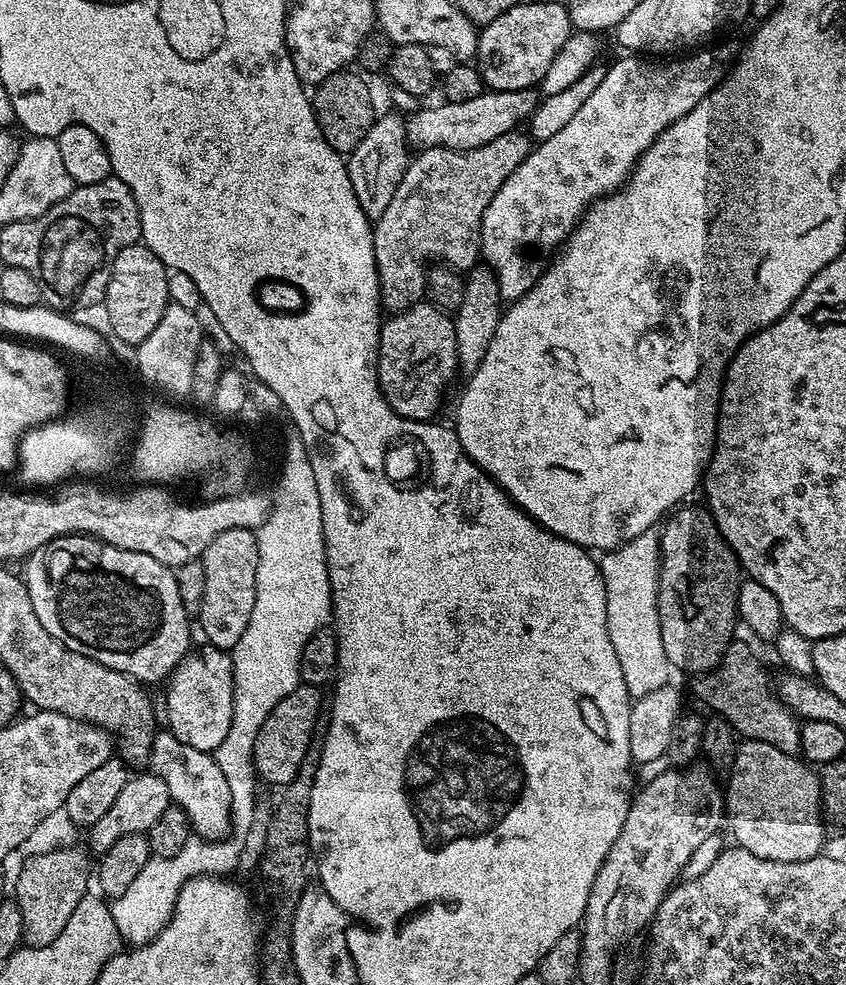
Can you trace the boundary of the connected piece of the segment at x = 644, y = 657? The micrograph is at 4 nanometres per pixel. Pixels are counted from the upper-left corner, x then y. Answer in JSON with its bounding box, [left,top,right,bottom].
[598,531,670,698]

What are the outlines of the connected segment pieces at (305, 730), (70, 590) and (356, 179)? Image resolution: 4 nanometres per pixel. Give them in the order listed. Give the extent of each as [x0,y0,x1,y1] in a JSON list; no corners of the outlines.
[[252,682,322,786],[22,534,193,682],[347,112,410,222]]

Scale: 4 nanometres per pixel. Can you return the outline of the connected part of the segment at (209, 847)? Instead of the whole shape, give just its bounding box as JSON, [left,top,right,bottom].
[110,838,240,947]

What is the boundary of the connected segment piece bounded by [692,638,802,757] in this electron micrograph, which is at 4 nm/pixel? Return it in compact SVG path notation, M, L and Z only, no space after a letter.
M740 638L733 639L728 645L728 649L724 651L724 657L719 660L715 668L710 672L697 675L696 680L692 684L692 688L696 691L696 696L705 704L715 715L722 717L732 727L732 731L737 737L744 740L757 740L758 742L766 742L770 746L774 746L774 750L782 750L782 754L790 754L799 757L800 750L800 730L801 721L798 719L792 709L780 701L780 697L776 695L773 685L768 684L768 676L764 673L764 668L760 665L758 657L752 653L752 648L746 641Z

